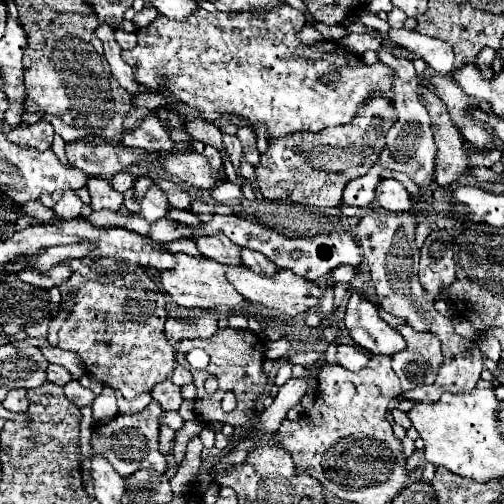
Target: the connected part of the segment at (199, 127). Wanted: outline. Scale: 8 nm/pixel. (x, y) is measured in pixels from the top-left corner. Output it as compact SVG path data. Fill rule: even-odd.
M187 120L187 132L195 140L199 140L203 144L209 144L215 150L219 150L221 154L225 154L225 146L221 142L221 130L215 128L213 124L209 124L209 122L197 122L197 120Z

